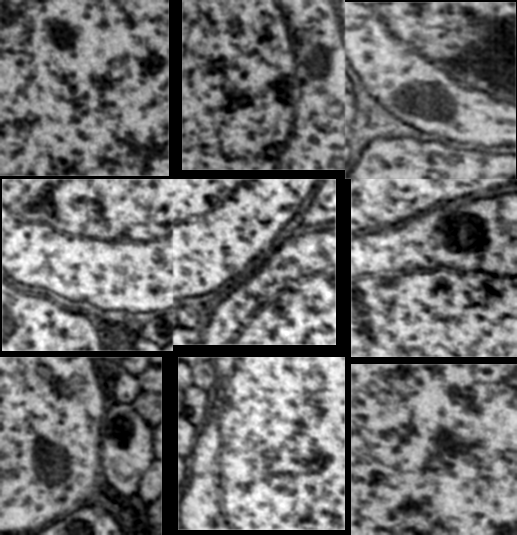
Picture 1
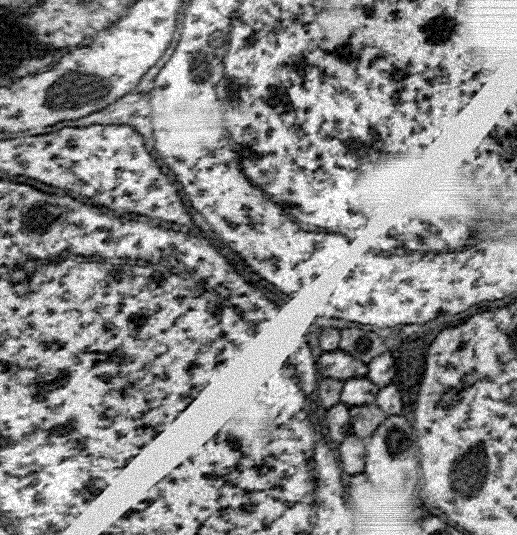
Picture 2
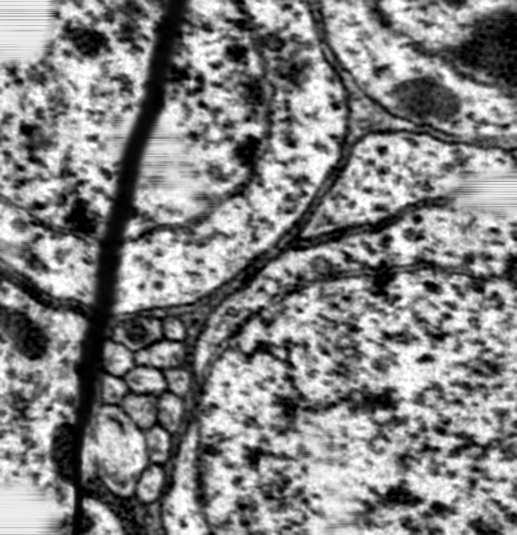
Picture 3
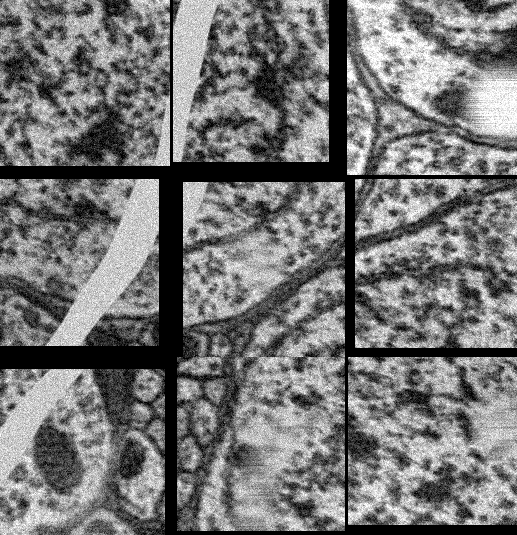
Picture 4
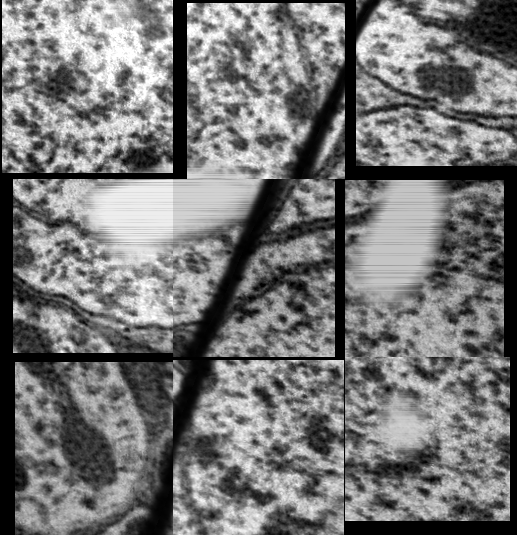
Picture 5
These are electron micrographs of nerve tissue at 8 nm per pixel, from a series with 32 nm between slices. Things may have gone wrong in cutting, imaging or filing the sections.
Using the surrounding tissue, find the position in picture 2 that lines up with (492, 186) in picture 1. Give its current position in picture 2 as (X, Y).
(16, 173)

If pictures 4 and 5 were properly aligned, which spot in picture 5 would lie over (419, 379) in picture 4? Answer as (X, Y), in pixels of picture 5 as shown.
(372, 357)

